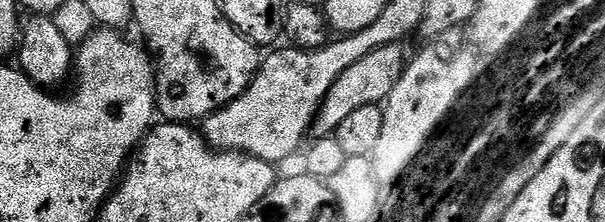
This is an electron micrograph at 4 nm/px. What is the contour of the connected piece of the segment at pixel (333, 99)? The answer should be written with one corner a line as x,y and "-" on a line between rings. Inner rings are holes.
403,43
387,44
366,54
362,62
354,62
354,66
350,66
350,70
346,70
346,74
342,74
342,78
338,78
334,86
330,86
328,97
320,104
320,111
316,113
316,119
312,121
311,135
316,138
331,136
336,133
338,126
342,126
347,116
354,114
354,110
371,104
383,105
405,70
404,47

